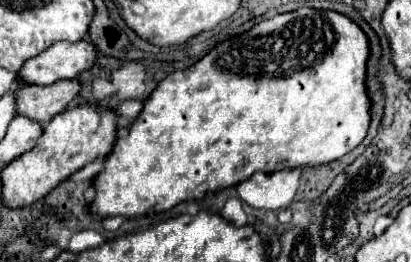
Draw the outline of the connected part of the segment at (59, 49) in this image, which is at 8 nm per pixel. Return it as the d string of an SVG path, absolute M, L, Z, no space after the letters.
M92 40L56 42L48 52L28 60L18 72L26 84L54 84L60 78L76 78L96 64L98 46Z

